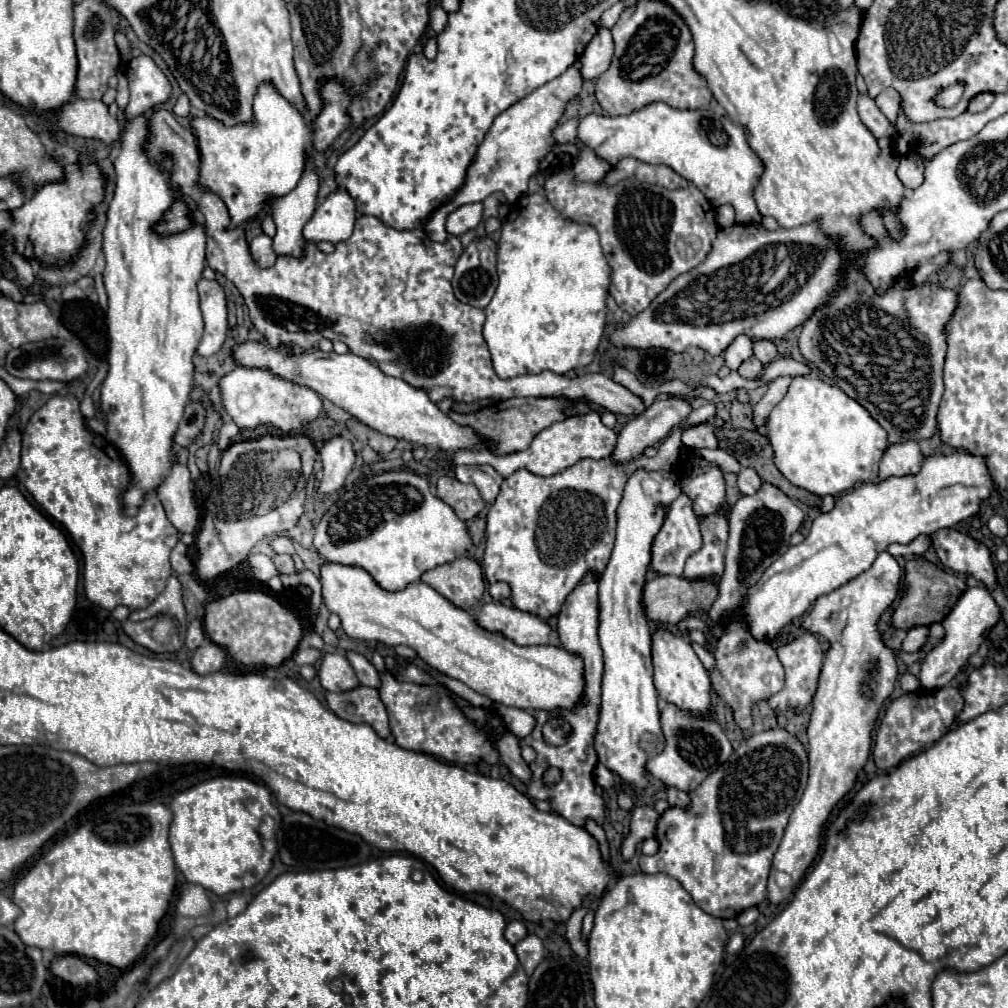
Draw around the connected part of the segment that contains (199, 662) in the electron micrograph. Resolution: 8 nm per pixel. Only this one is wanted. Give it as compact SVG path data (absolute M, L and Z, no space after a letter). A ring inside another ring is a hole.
M205 638L203 646L199 646L199 650L195 650L195 654L193 654L193 670L197 674L217 672L225 666L225 658L227 658L225 648L211 642L209 638Z

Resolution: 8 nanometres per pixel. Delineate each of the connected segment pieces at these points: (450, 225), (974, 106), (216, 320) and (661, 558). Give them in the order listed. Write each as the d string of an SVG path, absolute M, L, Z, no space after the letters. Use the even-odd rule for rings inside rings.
M475 202L471 204L465 204L459 206L455 212L449 214L447 218L447 234L453 234L453 236L461 236L465 234L467 230L473 230L483 218L483 203Z
M983 92L983 94L977 94L973 100L971 100L971 104L969 104L969 112L983 112L983 110L987 110L987 106L991 106L991 102L995 100L995 96L991 94L991 92Z
M199 280L201 312L205 320L205 334L197 348L199 356L213 356L221 350L227 336L227 302L217 280Z
M681 494L667 512L667 518L663 522L663 528L659 530L659 534L653 540L653 548L651 548L651 568L659 574L673 574L673 576L681 576L683 568L685 568L685 560L697 552L701 548L701 534L699 534L699 518L695 518L695 510L691 506L691 498L687 498L687 494Z

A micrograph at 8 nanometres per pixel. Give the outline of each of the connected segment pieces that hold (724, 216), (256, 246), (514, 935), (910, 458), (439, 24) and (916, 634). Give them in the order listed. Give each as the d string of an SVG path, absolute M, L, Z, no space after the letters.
M723 204L717 208L717 222L721 228L725 226L731 226L735 222L735 210L731 204Z
M259 234L259 236L255 236L255 238L251 240L249 252L251 252L255 264L261 266L261 268L269 268L269 266L273 266L275 260L277 260L277 254L275 254L273 248L271 248L271 238L265 236L265 234Z
M513 920L513 922L507 924L507 928L505 928L505 938L507 938L511 944L517 944L517 942L519 942L521 938L525 938L525 936L527 936L527 928L525 928L523 922Z
M905 442L897 446L889 446L879 462L879 478L885 480L889 476L905 476L919 472L921 452L917 442Z
M437 6L435 10L431 10L431 28L439 34L439 32L443 32L445 30L445 26L447 26L447 12L441 8L441 6Z
M925 626L911 628L909 634L905 636L903 644L901 644L901 650L903 650L903 652L917 652L917 650L925 644L925 640L927 640L927 632L929 632L929 628L925 628Z

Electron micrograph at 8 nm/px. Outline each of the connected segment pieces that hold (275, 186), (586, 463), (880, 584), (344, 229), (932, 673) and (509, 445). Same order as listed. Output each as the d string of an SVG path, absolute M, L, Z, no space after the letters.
M337 78L335 82L319 82L319 96L323 98L323 110L311 120L299 108L287 102L287 98L283 98L279 90L275 90L273 82L263 82L253 100L251 122L241 122L239 126L223 126L223 122L211 116L201 116L201 118L197 116L191 120L195 138L199 138L199 158L203 158L203 162L199 164L199 186L203 186L203 190L211 190L213 194L219 194L219 198L225 202L231 216L229 228L237 228L241 224L257 220L265 204L269 204L273 198L281 198L291 190L295 190L309 162L309 154L329 152L333 148L333 142L351 128L351 116L347 114L347 106L351 104L351 94L347 86L343 86L343 82L339 82Z
M579 460L575 466L553 474L537 476L521 468L507 476L501 484L497 500L491 504L487 514L485 532L485 556L483 570L487 580L507 582L511 586L511 602L515 608L549 618L559 614L565 598L577 586L587 570L605 570L613 542L615 542L615 510L623 498L623 486L627 482L627 466L613 464L607 460Z
M881 552L873 566L859 574L857 578L849 580L841 588L819 596L813 610L805 616L803 628L813 632L813 634L823 634L829 642L829 650L825 652L823 658L823 668L819 676L819 686L813 696L813 710L811 710L811 720L807 726L807 738L809 738L809 780L805 786L805 792L795 806L787 830L783 834L783 840L777 848L773 857L773 862L769 874L769 900L773 904L785 902L795 886L801 882L805 876L807 868L815 860L819 846L821 846L821 830L827 818L831 816L831 810L837 806L837 802L851 792L851 788L857 782L857 774L865 768L869 756L871 756L871 746L873 746L873 728L879 718L879 710L885 706L887 698L891 698L895 682L899 678L897 670L897 656L895 652L885 646L881 632L877 630L877 622L881 614L893 604L893 596L899 592L899 580L901 580L901 567L897 560L889 552Z
M333 192L317 206L313 218L305 224L307 242L345 242L355 226L355 202L347 192Z
M979 586L967 588L965 594L955 604L955 608L951 610L951 614L943 620L945 638L931 652L927 652L927 656L921 664L921 676L919 676L921 688L939 690L939 688L947 686L955 678L955 674L967 664L967 660L979 650L979 646L985 642L987 634L993 630L999 616L1001 614L997 610L997 604L985 588L979 588Z
M509 398L505 402L499 402L497 408L483 408L473 414L449 412L449 416L459 424L473 426L485 440L497 440L499 446L493 452L507 454L525 450L541 430L549 428L553 422L565 420L567 418L565 408L573 404L575 402L567 402L567 398Z

